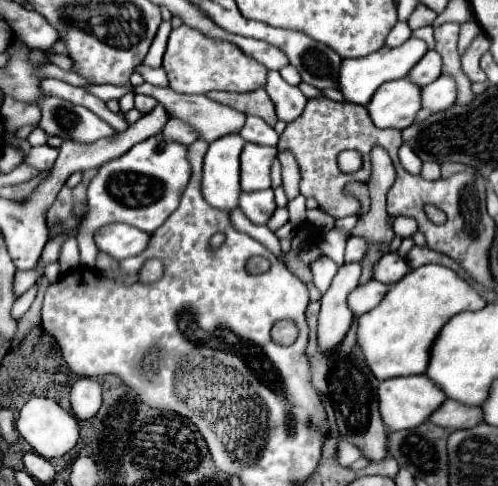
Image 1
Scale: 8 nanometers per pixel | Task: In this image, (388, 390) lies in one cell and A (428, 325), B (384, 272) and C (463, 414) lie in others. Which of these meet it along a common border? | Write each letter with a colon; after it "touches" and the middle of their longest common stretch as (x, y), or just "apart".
A: touches (401, 375)
B: apart
C: touches (436, 409)

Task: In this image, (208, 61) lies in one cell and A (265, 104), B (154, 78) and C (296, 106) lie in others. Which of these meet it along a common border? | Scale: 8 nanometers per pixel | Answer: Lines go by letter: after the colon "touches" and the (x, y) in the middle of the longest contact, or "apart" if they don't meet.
A: touches (234, 92)
B: touches (166, 75)
C: touches (266, 79)

